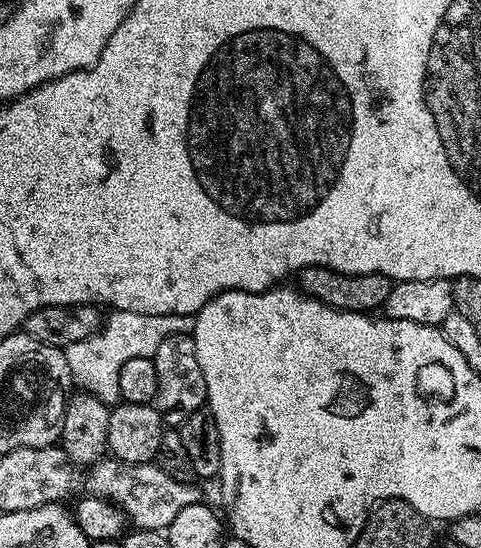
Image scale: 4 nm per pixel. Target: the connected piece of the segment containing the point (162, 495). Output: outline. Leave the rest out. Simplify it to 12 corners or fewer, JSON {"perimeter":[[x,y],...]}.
{"perimeter":[[102,458],[88,495],[160,532],[202,499],[156,463]]}

